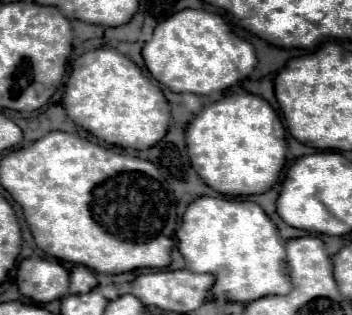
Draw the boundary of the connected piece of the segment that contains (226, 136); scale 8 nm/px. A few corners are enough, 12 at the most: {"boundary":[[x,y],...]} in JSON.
{"boundary":[[251,93],[185,131],[199,177],[227,197],[267,193],[285,127]]}

